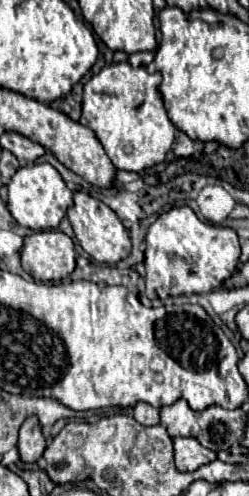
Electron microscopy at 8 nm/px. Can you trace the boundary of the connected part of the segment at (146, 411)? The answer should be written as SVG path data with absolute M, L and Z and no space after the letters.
M137 403L133 407L133 415L141 425L157 425L159 423L159 409L155 409L147 403Z

